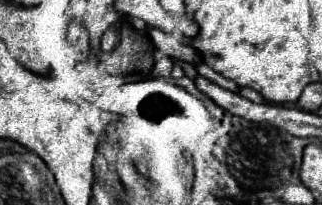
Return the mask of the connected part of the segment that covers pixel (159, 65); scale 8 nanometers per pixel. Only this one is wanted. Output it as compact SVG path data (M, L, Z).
M167 55L165 57L161 57L157 63L155 63L155 67L153 67L153 73L157 75L157 77L171 77L171 69L173 69L173 59L169 59Z

